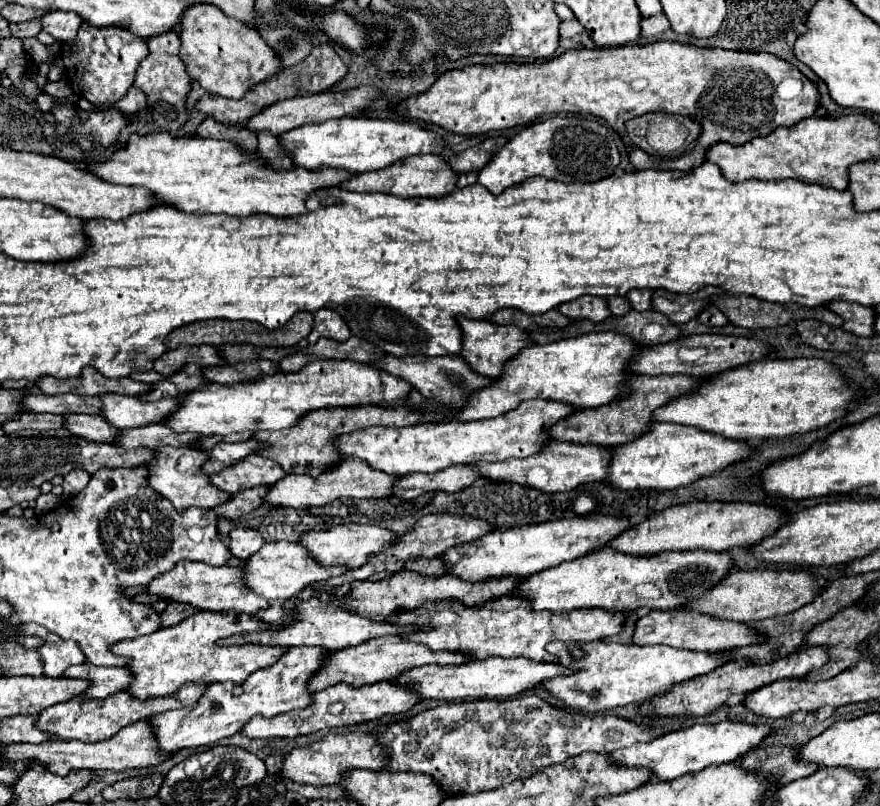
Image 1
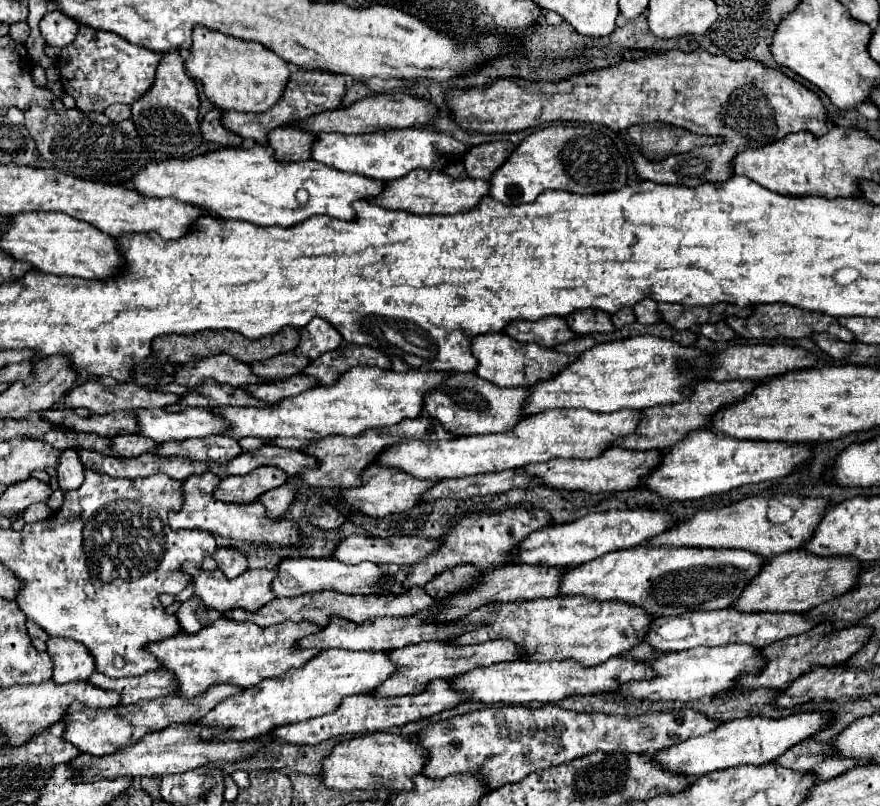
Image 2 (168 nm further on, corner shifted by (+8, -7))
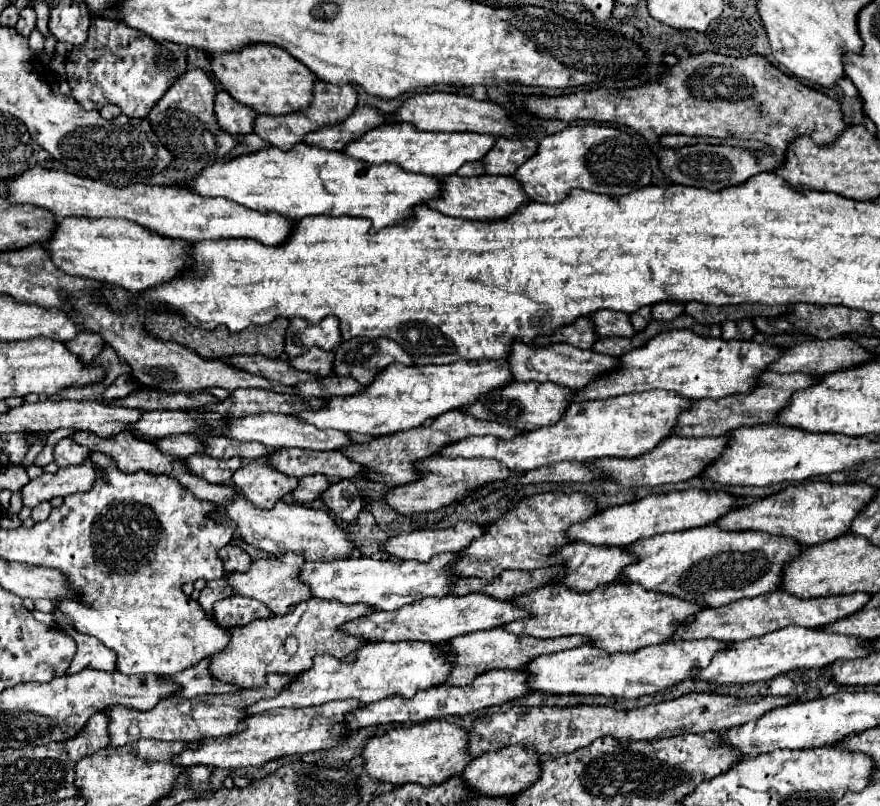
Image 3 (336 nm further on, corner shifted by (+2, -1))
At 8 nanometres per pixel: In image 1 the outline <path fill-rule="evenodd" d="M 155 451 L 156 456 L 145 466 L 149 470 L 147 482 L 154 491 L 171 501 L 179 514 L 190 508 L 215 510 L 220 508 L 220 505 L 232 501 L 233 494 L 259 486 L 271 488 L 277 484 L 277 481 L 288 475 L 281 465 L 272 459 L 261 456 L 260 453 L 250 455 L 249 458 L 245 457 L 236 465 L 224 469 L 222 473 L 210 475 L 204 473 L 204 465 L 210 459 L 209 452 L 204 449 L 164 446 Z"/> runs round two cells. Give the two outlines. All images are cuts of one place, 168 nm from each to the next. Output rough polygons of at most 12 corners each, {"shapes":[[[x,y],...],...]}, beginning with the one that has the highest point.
{"shapes":[[[164,446],[148,484],[179,514],[233,500],[204,473],[210,454]],[[258,453],[210,475],[217,489],[236,494],[271,488],[286,475]]]}

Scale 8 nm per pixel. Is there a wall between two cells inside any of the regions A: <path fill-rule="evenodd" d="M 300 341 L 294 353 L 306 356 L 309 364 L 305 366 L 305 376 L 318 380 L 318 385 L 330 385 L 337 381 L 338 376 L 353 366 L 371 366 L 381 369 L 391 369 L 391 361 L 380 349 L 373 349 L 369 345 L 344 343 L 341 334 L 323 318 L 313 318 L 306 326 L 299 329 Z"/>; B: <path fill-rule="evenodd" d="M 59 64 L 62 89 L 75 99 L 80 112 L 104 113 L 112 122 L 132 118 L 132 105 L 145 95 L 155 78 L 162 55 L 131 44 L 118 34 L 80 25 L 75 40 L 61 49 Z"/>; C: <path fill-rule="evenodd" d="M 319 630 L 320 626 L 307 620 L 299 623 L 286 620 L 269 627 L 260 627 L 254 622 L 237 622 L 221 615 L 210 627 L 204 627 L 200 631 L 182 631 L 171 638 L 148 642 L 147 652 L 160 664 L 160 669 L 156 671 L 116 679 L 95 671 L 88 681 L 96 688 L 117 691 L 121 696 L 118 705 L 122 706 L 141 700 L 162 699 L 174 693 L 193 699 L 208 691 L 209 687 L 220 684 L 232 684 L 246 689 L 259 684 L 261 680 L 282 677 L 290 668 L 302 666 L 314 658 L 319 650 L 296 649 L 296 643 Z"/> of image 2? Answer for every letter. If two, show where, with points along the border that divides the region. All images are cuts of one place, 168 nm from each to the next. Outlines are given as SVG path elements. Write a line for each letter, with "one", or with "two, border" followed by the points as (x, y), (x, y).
A: two, border (343, 342), (337, 348), (324, 351), (310, 361)
B: two, border (131, 105), (119, 102), (113, 103), (104, 112)
C: two, border (160, 669), (170, 671), (173, 674), (175, 680), (174, 692)

